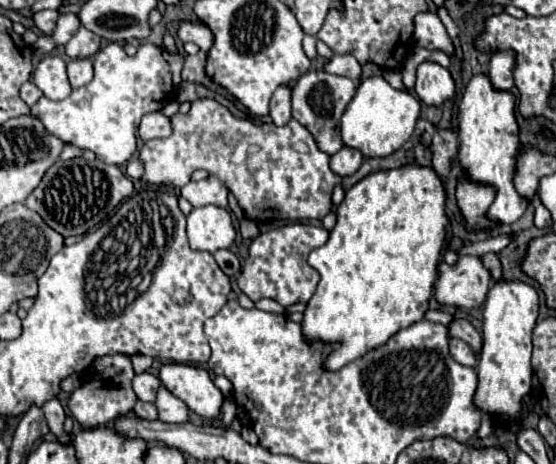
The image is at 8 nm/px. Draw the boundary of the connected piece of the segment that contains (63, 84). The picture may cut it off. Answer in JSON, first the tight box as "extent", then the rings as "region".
{"extent":[33,55,71,101],"region":[[[47,55],[41,59],[33,71],[33,83],[43,91],[51,101],[61,101],[71,93],[71,85],[65,73],[65,61],[57,55]]]}

